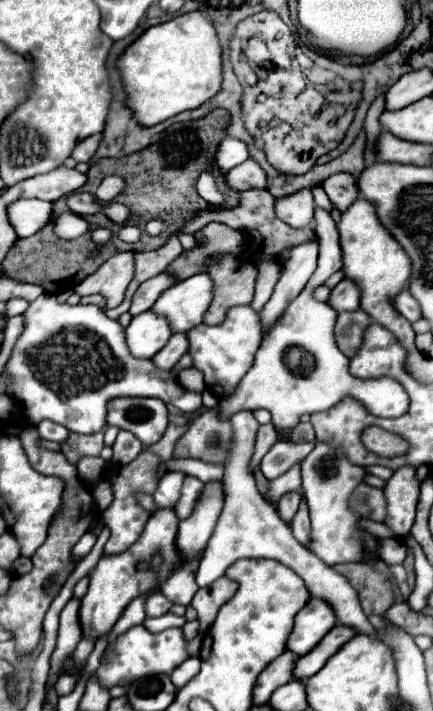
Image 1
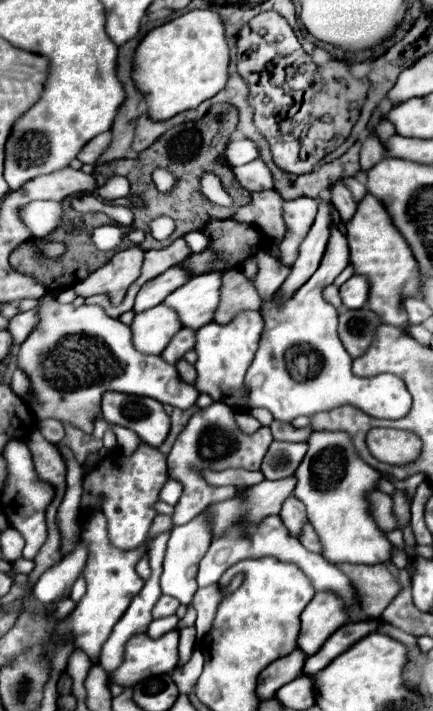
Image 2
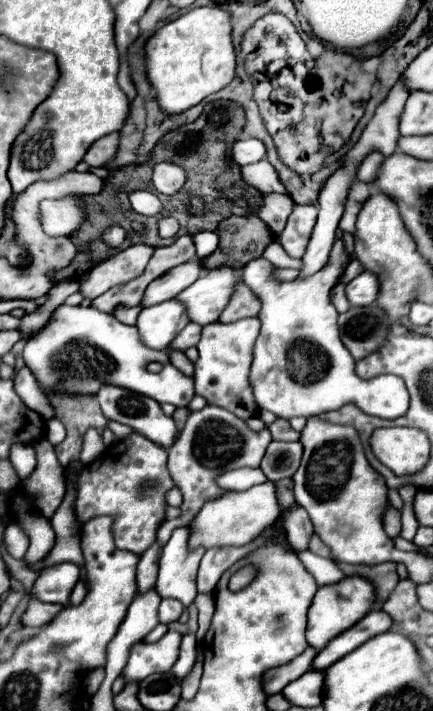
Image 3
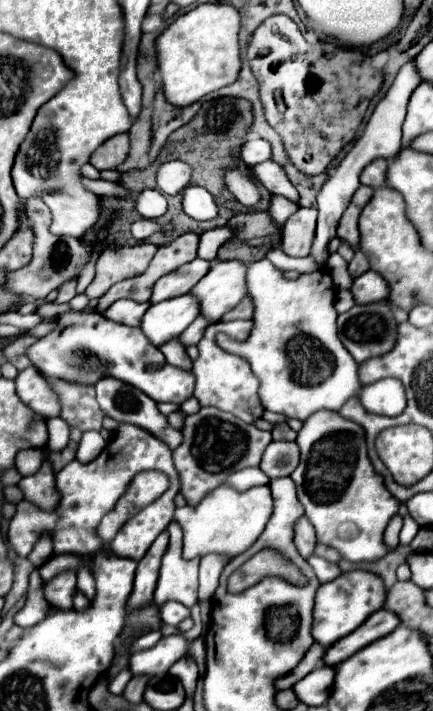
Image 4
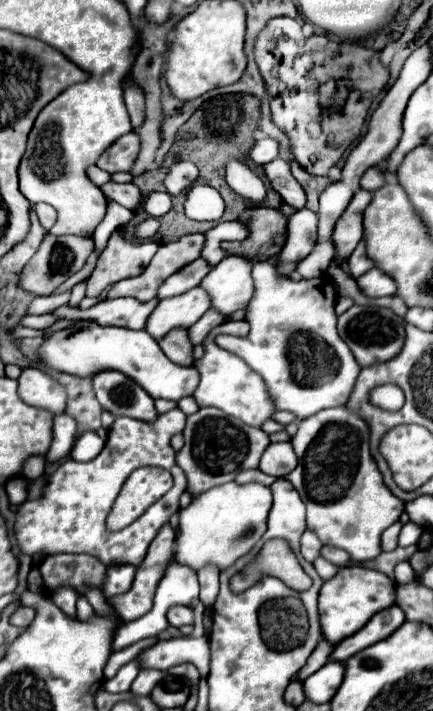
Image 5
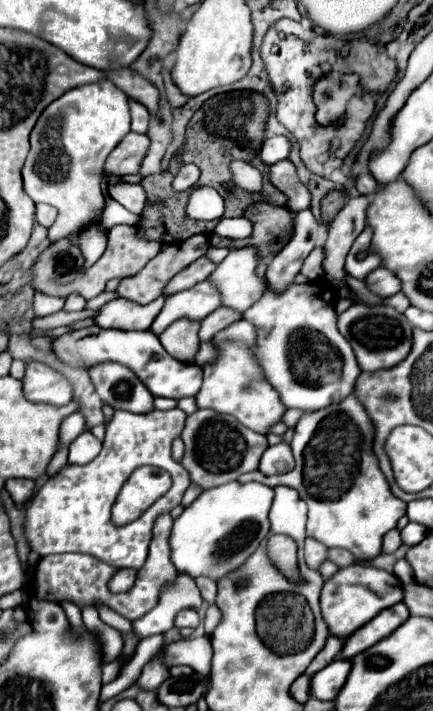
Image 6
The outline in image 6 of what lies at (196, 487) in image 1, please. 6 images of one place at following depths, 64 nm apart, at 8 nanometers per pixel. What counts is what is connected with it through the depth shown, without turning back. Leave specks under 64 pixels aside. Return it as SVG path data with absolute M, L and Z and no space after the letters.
M196 410L190 414L182 430L182 440L186 446L182 466L190 472L192 482L202 488L214 488L236 480L244 472L258 470L258 462L268 448L266 436L244 428L234 416L214 410Z

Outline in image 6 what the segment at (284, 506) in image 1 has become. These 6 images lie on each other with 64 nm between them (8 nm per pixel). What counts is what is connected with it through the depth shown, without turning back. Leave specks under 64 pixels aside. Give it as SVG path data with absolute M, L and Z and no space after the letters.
M306 538L304 556L306 556L306 564L312 570L320 570L320 564L328 560L328 548L324 544L320 544L318 540L314 540L314 538Z

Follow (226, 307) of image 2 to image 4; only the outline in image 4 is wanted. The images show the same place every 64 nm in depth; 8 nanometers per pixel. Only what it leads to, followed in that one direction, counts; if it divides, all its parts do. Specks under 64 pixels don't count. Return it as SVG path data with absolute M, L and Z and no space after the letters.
M246 296L234 310L230 310L228 314L224 314L222 320L224 320L224 322L226 322L226 320L250 320L250 318L252 318L252 312L254 312L252 300L250 300L250 296Z

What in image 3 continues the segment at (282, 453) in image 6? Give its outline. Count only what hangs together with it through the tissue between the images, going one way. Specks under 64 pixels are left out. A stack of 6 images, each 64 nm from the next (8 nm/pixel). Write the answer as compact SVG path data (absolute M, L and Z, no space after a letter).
M273 440L266 450L260 468L268 480L276 482L282 478L292 478L292 474L300 466L300 458L302 458L302 444L299 441Z

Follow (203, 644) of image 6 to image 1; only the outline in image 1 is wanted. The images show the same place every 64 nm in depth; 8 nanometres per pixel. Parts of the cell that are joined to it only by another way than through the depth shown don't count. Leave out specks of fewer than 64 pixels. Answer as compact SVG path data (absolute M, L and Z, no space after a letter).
M134 626L126 634L122 634L114 642L112 648L108 648L104 652L100 670L96 670L94 674L98 676L100 684L106 686L106 688L128 686L128 684L132 684L132 680L138 680L140 676L170 674L186 658L198 656L198 650L200 650L200 636L196 636L192 642L186 642L180 628L168 628L160 634L152 634L144 626Z

